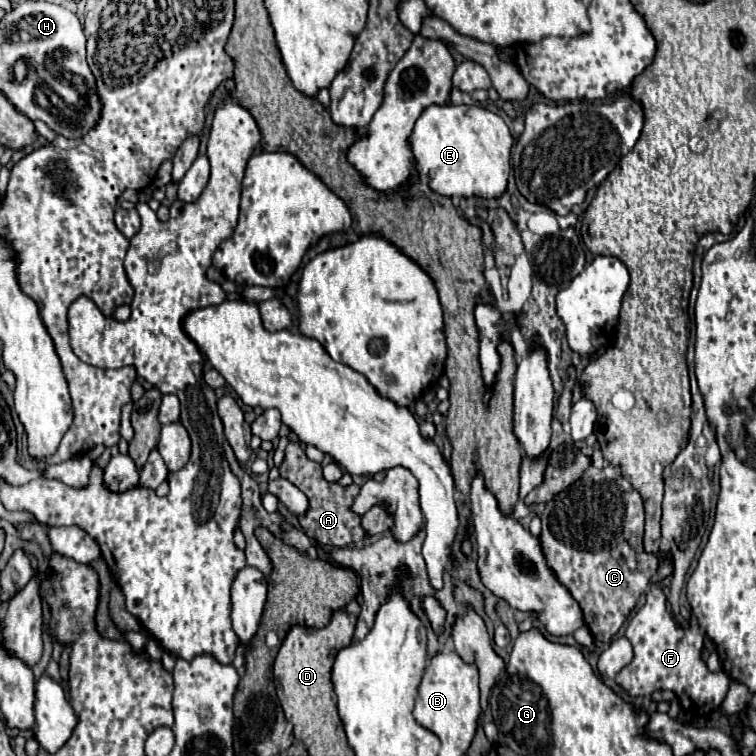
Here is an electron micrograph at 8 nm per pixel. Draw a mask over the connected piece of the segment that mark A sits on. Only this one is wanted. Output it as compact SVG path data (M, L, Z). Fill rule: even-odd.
M289 442L287 450L285 450L285 460L279 468L281 478L289 480L291 484L295 484L309 500L309 508L303 516L299 516L299 524L301 530L315 542L323 544L323 546L351 546L357 544L359 540L365 538L365 532L359 526L359 516L349 512L351 502L355 500L355 496L359 494L359 486L351 484L351 486L341 486L337 482L327 482L321 474L321 464L309 460L303 452L303 448L297 442Z

